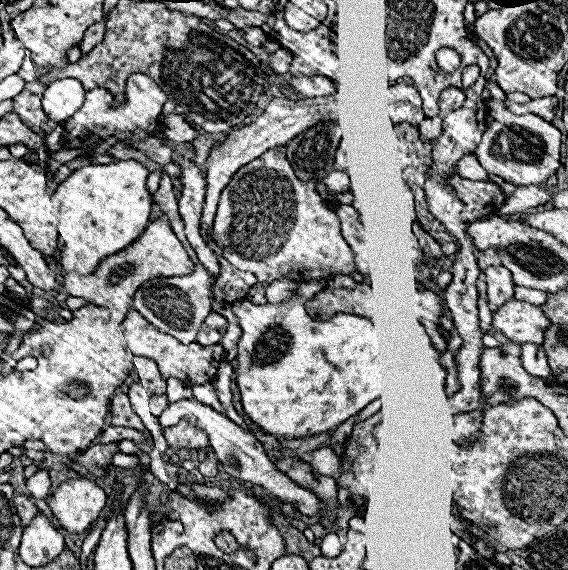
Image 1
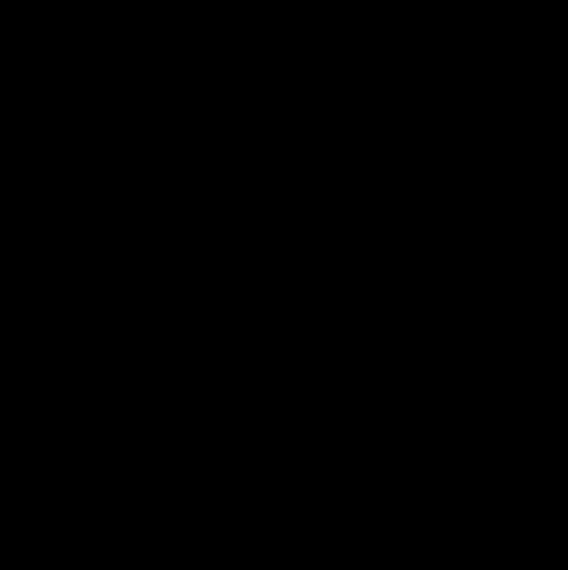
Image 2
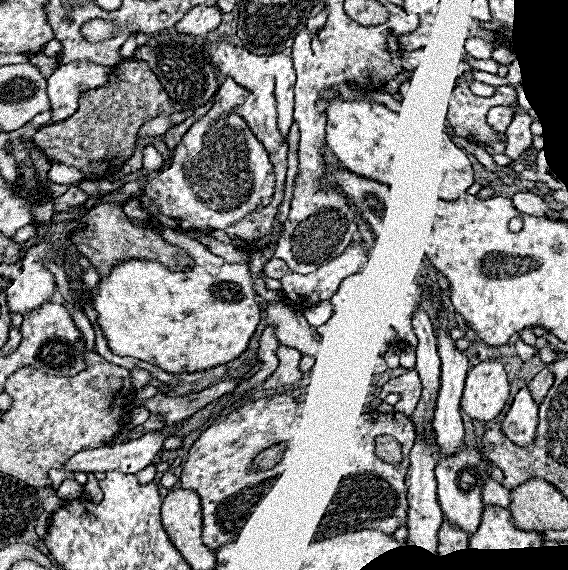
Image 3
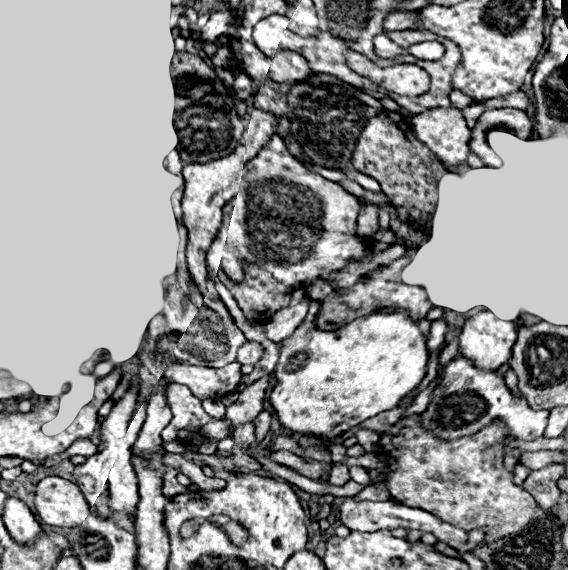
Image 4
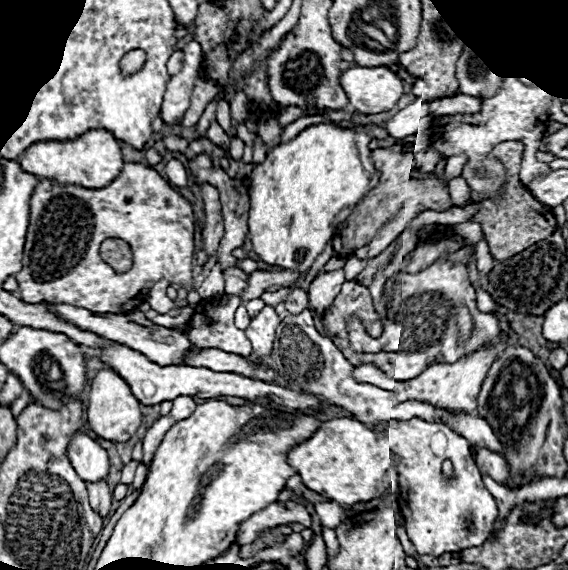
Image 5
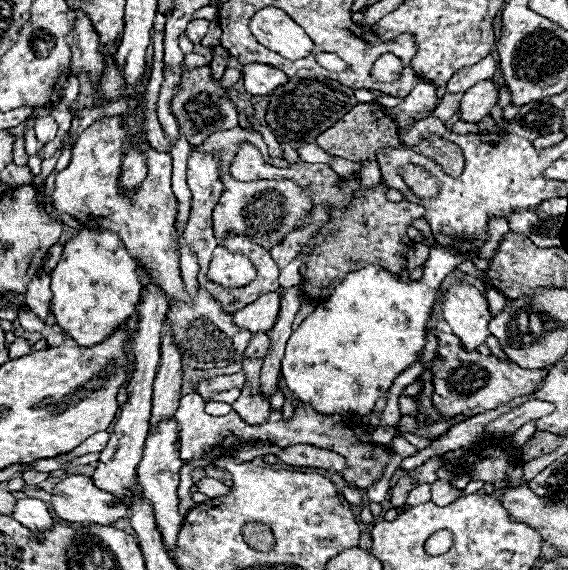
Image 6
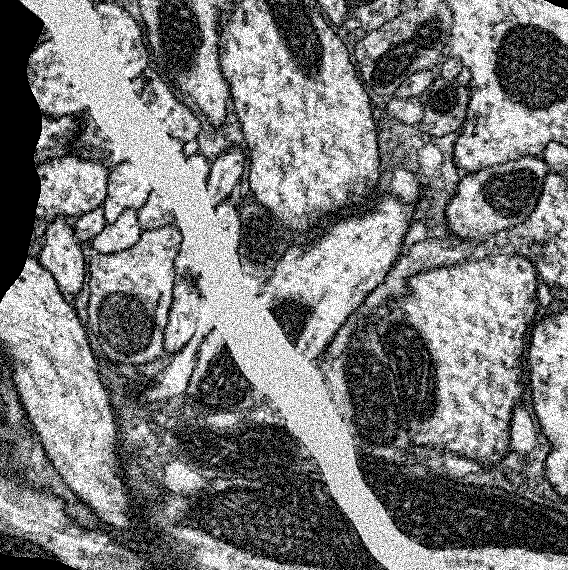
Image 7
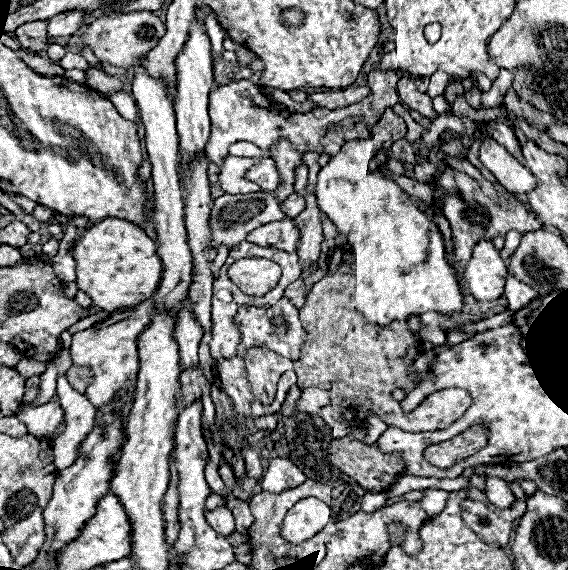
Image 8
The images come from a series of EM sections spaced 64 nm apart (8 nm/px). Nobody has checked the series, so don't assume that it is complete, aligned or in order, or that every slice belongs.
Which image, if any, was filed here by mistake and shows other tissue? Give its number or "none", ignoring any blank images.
7

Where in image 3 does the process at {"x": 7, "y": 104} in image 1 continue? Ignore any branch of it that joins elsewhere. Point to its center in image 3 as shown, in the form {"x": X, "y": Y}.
{"x": 479, "y": 9}

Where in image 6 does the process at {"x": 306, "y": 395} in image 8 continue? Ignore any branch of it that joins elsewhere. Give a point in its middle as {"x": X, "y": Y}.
{"x": 311, "y": 153}

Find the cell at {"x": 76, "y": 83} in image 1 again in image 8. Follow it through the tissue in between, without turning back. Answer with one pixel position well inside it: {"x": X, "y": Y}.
{"x": 43, "y": 420}

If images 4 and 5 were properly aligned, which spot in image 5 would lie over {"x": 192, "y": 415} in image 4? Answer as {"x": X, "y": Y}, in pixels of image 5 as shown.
{"x": 227, "y": 331}

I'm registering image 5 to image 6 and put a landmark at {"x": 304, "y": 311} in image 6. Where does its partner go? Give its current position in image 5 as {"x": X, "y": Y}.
{"x": 326, "y": 251}

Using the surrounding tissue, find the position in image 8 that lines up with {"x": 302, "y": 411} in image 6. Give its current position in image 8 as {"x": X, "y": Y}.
{"x": 335, "y": 141}

